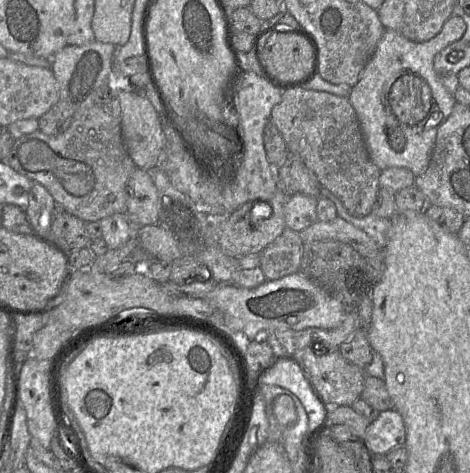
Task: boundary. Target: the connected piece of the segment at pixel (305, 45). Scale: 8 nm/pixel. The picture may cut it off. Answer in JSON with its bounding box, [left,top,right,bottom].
[259,33,316,83]

